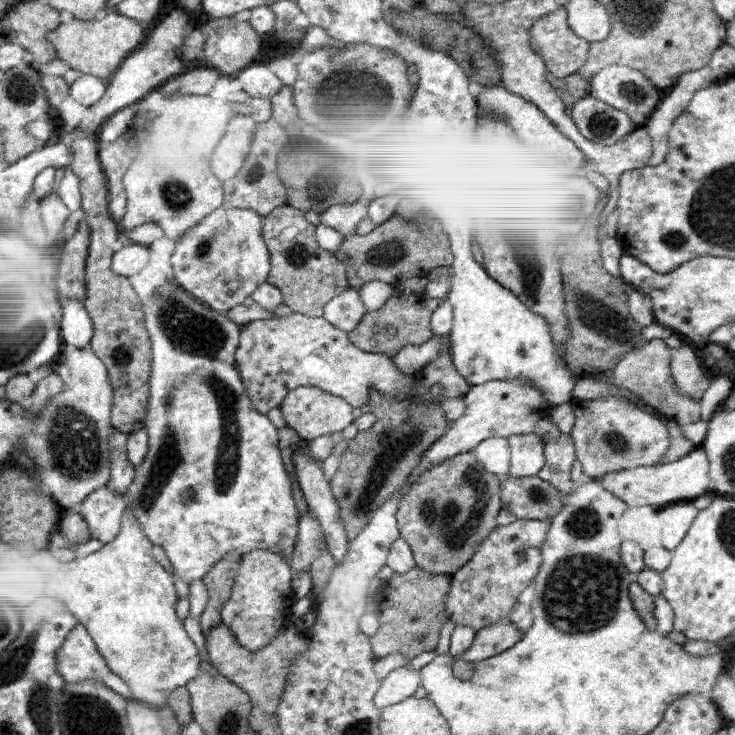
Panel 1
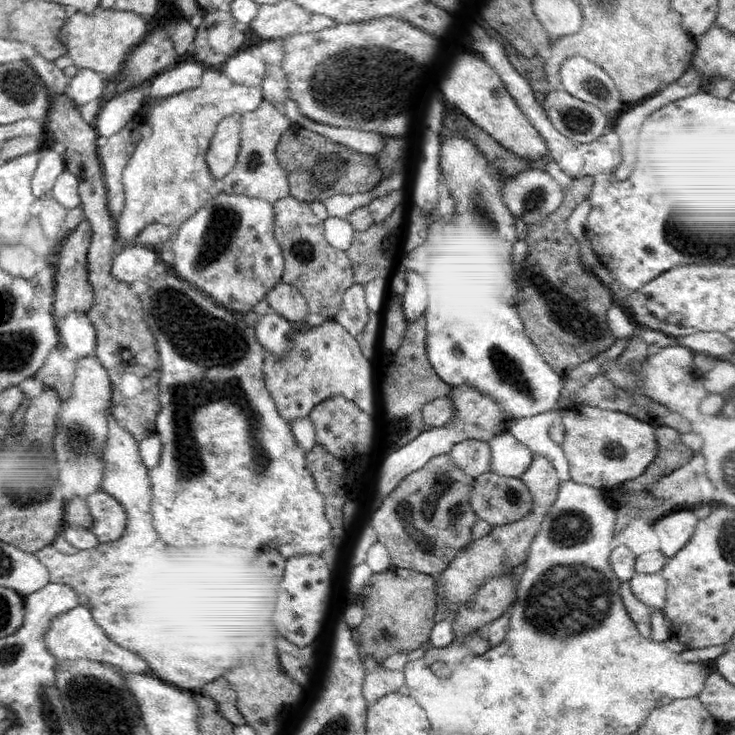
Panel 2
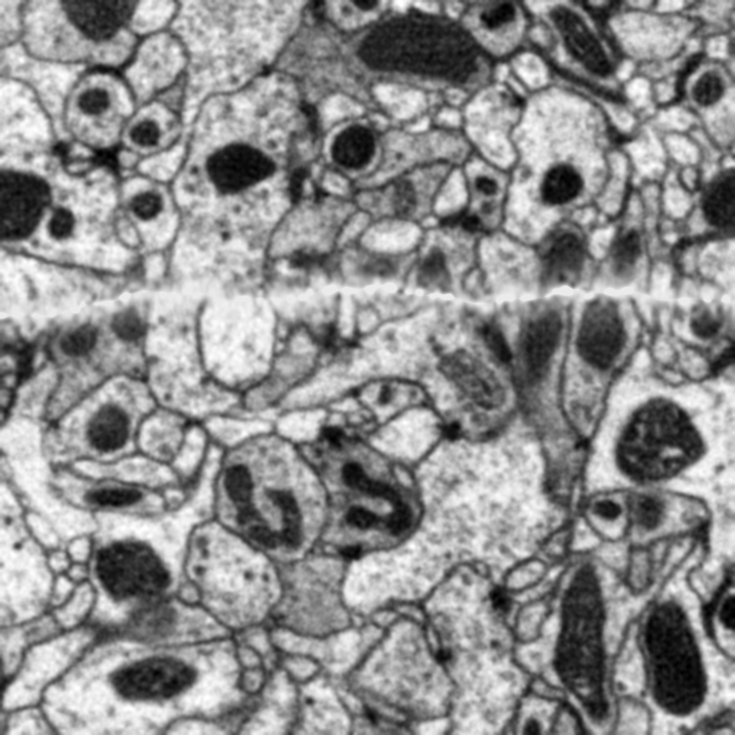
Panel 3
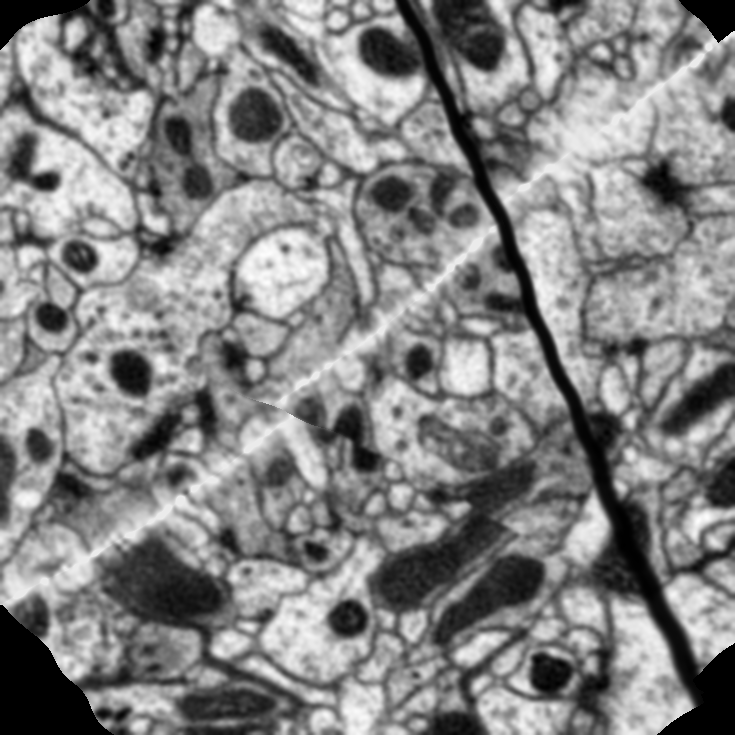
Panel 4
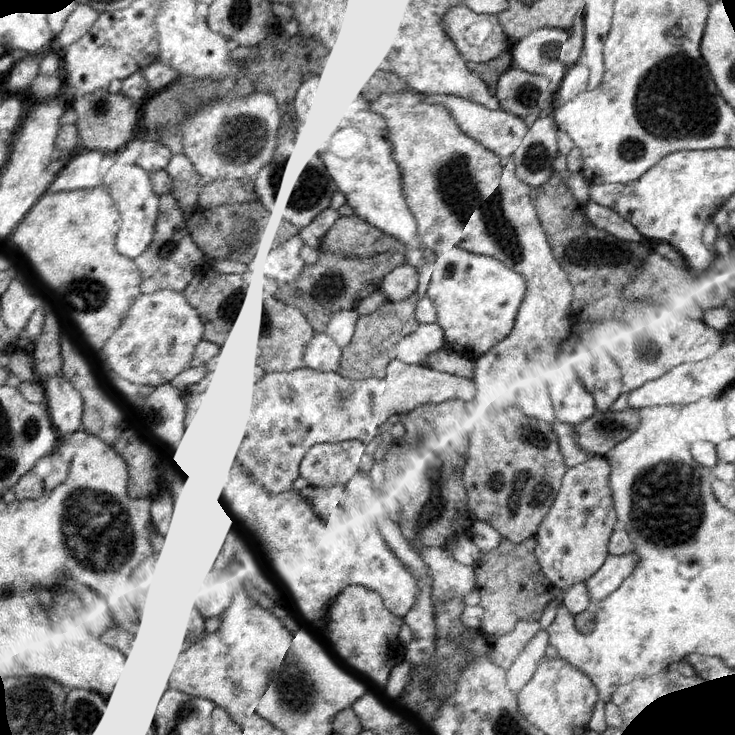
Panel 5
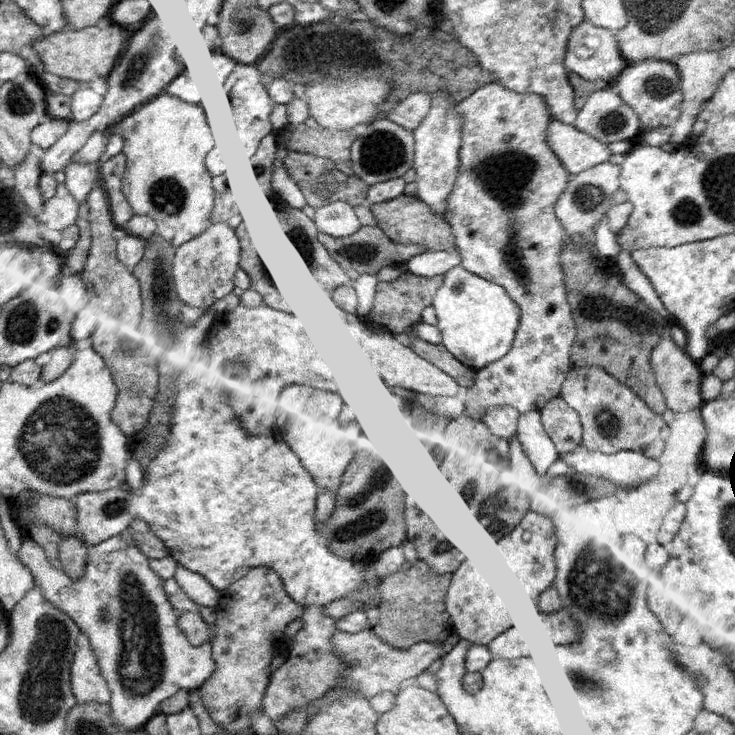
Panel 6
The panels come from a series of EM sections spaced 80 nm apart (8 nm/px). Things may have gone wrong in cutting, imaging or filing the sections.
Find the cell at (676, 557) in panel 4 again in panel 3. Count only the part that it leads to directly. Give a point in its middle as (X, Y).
(587, 623)

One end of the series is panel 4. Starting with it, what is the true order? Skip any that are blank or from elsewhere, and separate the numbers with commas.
4, 3, 6, 5, 1, 2

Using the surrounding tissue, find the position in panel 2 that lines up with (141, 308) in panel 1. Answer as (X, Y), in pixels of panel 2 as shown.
(152, 310)

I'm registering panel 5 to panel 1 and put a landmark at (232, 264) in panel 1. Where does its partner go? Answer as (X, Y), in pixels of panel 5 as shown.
(162, 339)

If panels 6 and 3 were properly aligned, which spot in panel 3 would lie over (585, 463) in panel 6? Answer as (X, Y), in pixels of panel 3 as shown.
(137, 476)

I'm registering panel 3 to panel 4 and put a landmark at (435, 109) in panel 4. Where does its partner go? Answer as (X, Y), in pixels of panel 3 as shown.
(197, 571)

